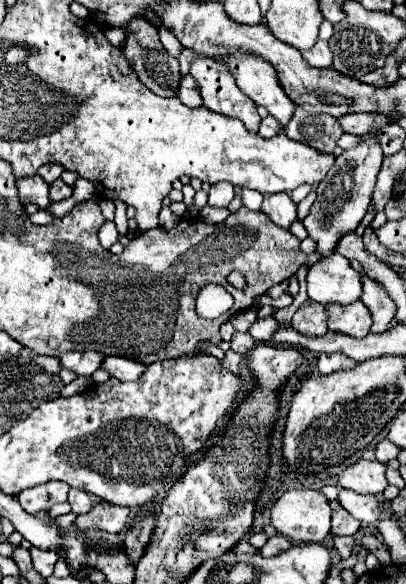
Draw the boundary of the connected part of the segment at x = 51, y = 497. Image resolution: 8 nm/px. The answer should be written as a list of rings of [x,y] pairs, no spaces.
[[[48,481],[42,485],[36,485],[32,489],[24,489],[18,493],[18,501],[24,507],[24,511],[28,511],[30,515],[36,515],[36,511],[44,511],[44,509],[52,509],[52,505],[56,503],[66,503],[68,497],[68,483],[60,483],[60,481]]]

